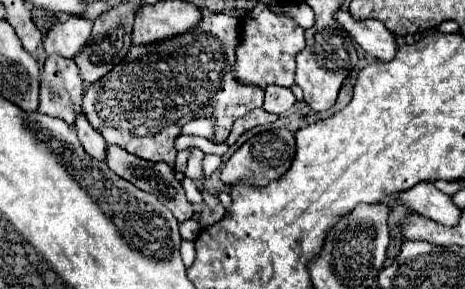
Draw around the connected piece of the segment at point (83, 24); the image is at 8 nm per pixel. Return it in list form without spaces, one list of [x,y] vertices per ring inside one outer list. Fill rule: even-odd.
[[[71,16],[65,22],[57,22],[45,36],[45,42],[43,42],[45,52],[49,56],[59,54],[65,58],[73,58],[87,42],[91,34],[91,26],[93,26],[91,20],[77,18],[77,16]]]

